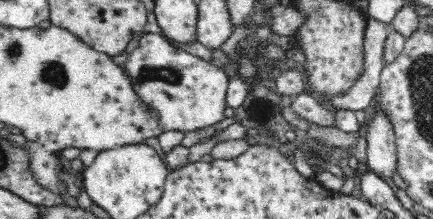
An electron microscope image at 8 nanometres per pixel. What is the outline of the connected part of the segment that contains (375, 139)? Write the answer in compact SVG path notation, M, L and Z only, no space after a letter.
M380 108L367 122L367 164L379 178L393 178L397 174L397 147L390 118Z

